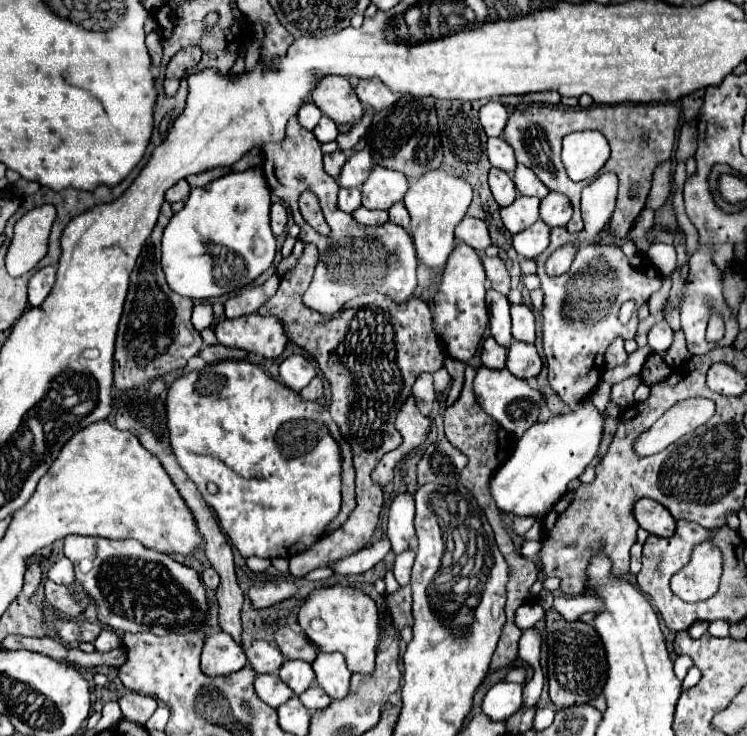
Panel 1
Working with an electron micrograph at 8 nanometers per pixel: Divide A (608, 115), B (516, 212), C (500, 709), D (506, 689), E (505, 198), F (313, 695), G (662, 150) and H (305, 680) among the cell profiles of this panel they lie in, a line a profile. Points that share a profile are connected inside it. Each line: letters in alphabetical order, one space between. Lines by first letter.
A G
B
C D
E
F
H

